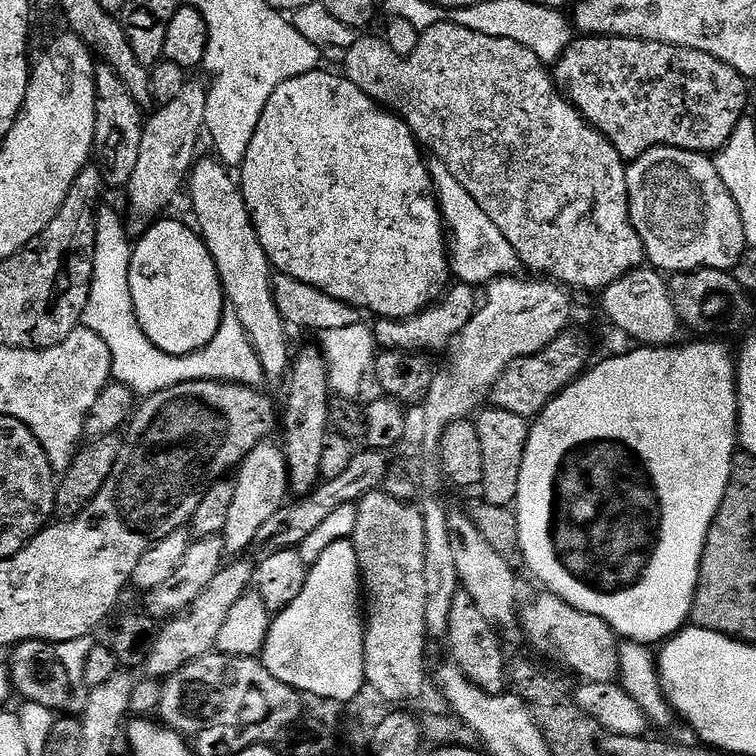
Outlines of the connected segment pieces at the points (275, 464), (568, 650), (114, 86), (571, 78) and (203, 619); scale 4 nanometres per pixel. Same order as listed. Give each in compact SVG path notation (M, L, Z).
M261 442L255 444L248 451L247 456L240 461L238 471L234 476L236 489L234 498L228 504L228 510L224 513L224 523L222 525L222 539L225 549L232 554L240 554L243 548L252 546L258 530L270 514L274 514L278 509L283 508L286 503L284 495L290 492L288 483L288 462L279 443L268 444Z
M544 590L542 594L528 601L520 610L520 626L523 626L531 644L540 652L556 654L565 664L582 676L585 681L612 682L619 675L619 637L600 616L590 615L573 607L551 592Z
M100 66L95 69L94 75L96 78L94 138L92 139L94 160L100 169L105 185L109 189L123 189L134 172L139 146L142 145L145 121L142 116L140 118L141 105L132 97L130 90L126 90L122 78L118 78L114 70Z
M584 36L583 38L573 39L568 49L560 55L552 70L553 81L559 85L563 95L571 103L576 105L581 116L593 127L604 133L607 140L618 150L621 157L626 162L631 162L640 157L646 150L654 147L681 147L687 143L686 136L702 140L701 147L711 151L719 151L732 136L732 132L745 115L746 106L746 86L745 79L733 73L724 63L714 59L710 55L702 54L700 51L692 51L689 48L674 47L672 44L652 43L645 40L630 39L628 37L602 37L602 36Z
M244 558L233 559L236 561L229 568L228 565L221 567L220 572L214 574L210 586L206 586L206 590L202 590L202 594L194 598L194 602L186 611L159 625L158 631L151 637L152 649L149 650L148 661L144 664L145 670L148 671L145 673L149 677L170 677L190 661L202 658L207 652L215 649L218 633L234 602L248 592L254 584L253 561L240 559Z

